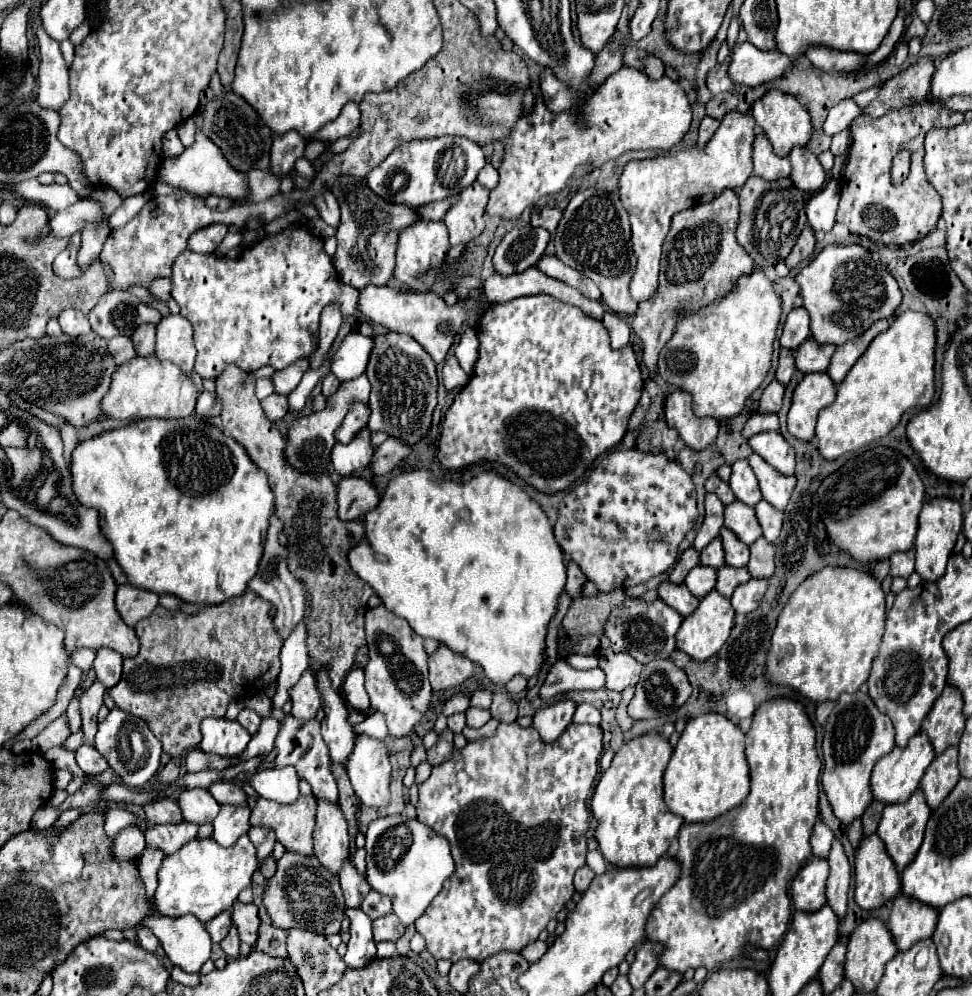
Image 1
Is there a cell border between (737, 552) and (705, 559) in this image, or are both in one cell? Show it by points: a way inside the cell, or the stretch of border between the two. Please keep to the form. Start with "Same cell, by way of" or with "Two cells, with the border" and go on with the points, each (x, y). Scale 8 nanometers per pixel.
Two cells, with the border (719, 537), (721, 538), (721, 545), (723, 546), (725, 565)

